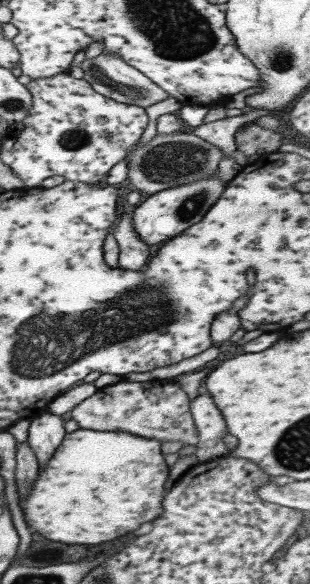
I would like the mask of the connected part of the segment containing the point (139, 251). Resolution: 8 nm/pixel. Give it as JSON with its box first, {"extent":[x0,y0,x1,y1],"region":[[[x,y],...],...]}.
{"extent":[112,213,149,271],"region":[[[125,213],[112,230],[118,246],[118,266],[125,270],[138,271],[149,258],[149,247],[134,232],[132,218]]]}

